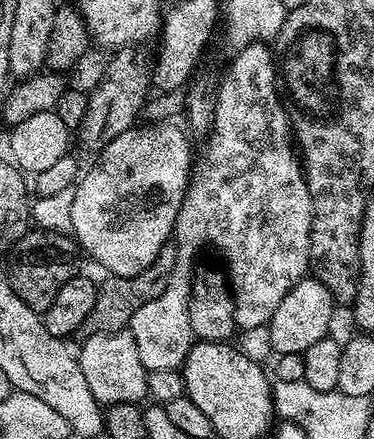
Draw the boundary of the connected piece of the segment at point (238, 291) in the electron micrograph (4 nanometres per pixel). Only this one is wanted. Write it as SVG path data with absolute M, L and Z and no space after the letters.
M264 42L240 49L234 55L237 57L229 64L229 73L221 80L221 89L216 89L217 105L213 126L207 137L209 145L205 148L205 157L202 160L200 157L192 173L189 189L185 191L177 215L177 265L175 270L171 270L167 290L163 290L159 298L139 306L139 310L135 310L129 319L127 328L135 338L139 362L143 362L146 373L180 369L195 343L189 317L189 295L195 271L193 259L204 244L210 244L225 259L224 267L233 290L233 308L237 312L237 328L241 330L264 329L275 310L279 310L279 302L287 298L289 291L302 280L309 268L309 231L313 221L313 203L302 161L291 143L289 114L279 91L279 72L275 67L274 53L271 48L269 53L268 47L270 45Z

